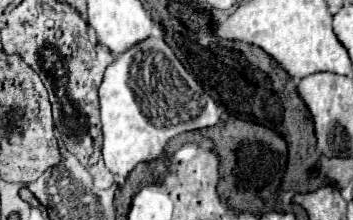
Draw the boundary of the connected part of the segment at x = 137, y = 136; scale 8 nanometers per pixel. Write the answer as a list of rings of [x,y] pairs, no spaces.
[[[147,37],[119,55],[103,75],[99,85],[99,105],[103,123],[103,161],[105,167],[119,177],[127,177],[135,165],[151,163],[165,155],[165,145],[179,133],[215,125],[221,117],[220,105],[187,73],[163,37]]]

